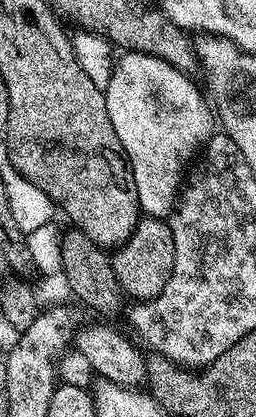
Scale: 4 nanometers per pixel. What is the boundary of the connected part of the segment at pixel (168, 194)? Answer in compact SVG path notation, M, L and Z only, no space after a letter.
M123 52L121 56L113 62L111 78L104 88L108 119L112 119L112 127L116 127L116 139L120 139L122 152L130 162L139 210L147 217L166 219L174 212L188 166L216 132L216 113L207 94L201 88L198 90L190 82L191 78L176 67L147 53Z

